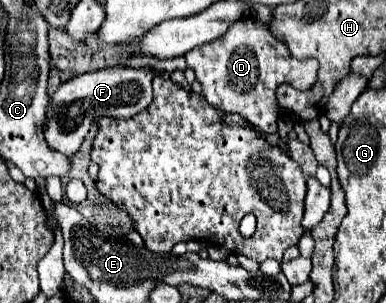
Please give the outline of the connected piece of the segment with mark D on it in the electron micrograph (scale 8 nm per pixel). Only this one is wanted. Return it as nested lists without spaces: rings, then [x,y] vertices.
[[[252,16],[232,22],[222,38],[190,50],[184,58],[194,70],[196,80],[202,84],[202,94],[210,106],[222,112],[238,112],[266,134],[276,132],[276,120],[280,114],[276,88],[287,83],[298,90],[308,90],[314,85],[318,70],[314,60],[296,60],[288,46],[270,32],[268,24]]]

